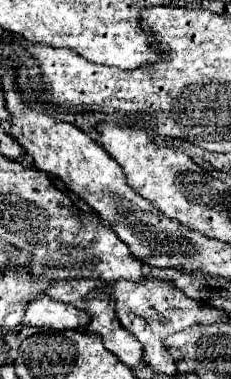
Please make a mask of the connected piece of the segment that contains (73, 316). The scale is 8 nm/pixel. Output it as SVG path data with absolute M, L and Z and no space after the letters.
M41 295L29 301L29 307L23 315L23 325L43 327L43 329L81 329L89 321L89 315L73 305L65 305L61 301L53 301L49 295Z

